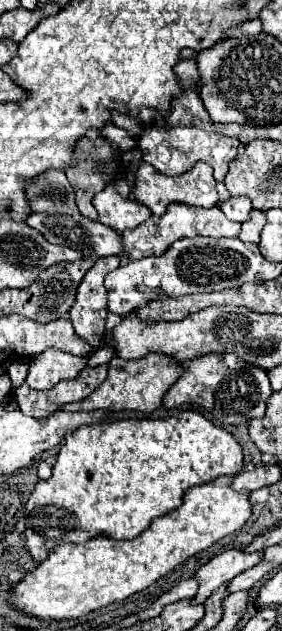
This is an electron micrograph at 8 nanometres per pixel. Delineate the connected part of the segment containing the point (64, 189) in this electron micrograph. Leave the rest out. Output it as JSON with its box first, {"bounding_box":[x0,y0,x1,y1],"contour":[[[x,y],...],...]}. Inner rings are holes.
{"bounding_box":[26,171,124,257],"contour":[[[48,171],[46,175],[34,179],[34,183],[28,183],[26,195],[32,207],[32,215],[26,219],[26,223],[38,229],[50,243],[72,247],[84,255],[96,255],[96,257],[124,255],[124,245],[116,231],[80,215],[74,201],[74,189],[62,171]]]}

